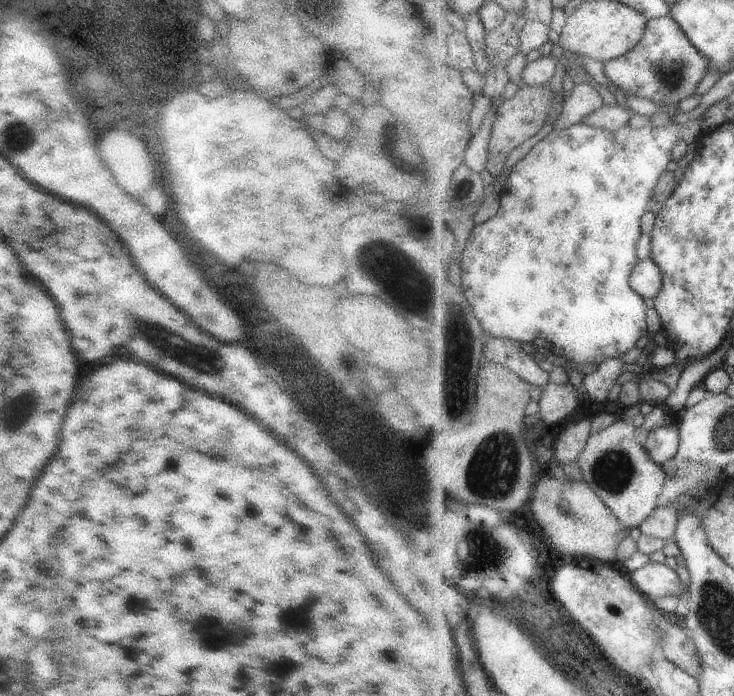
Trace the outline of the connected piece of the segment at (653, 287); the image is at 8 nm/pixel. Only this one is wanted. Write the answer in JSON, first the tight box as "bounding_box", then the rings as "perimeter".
{"bounding_box":[631,257,664,299],"perimeter":[[[652,257],[639,262],[631,276],[632,288],[645,299],[655,299],[664,286],[664,273]]]}

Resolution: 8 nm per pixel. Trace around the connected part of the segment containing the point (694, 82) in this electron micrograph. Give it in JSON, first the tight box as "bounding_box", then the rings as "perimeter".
{"bounding_box":[605,15,709,106],"perimeter":[[[672,15],[651,20],[644,38],[634,50],[610,63],[605,63],[605,75],[621,90],[658,104],[678,106],[682,100],[696,94],[700,82],[708,76],[709,58],[692,44],[687,32]]]}

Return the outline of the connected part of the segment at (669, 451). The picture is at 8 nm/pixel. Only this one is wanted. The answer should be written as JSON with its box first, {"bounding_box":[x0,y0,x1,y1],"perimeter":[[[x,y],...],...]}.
{"bounding_box":[644,420,681,466],"perimeter":[[[677,420],[658,425],[644,445],[655,463],[667,466],[681,447],[681,428]]]}

